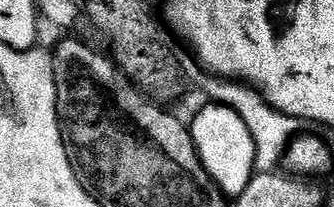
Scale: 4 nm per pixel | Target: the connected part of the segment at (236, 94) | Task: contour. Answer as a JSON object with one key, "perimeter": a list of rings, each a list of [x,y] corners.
{"perimeter":[[[180,55],[177,63],[180,73],[189,75],[195,79],[195,84],[208,97],[206,98],[212,104],[220,104],[229,110],[233,110],[249,126],[249,134],[253,134],[253,146],[255,147],[255,171],[273,172],[276,171],[283,163],[283,156],[291,141],[300,135],[300,121],[294,120],[292,116],[286,116],[283,112],[272,106],[267,99],[259,93],[257,88],[251,87],[250,84],[244,84],[237,80],[225,80],[221,76],[212,76],[210,72],[204,70],[197,63],[194,55]]]}

